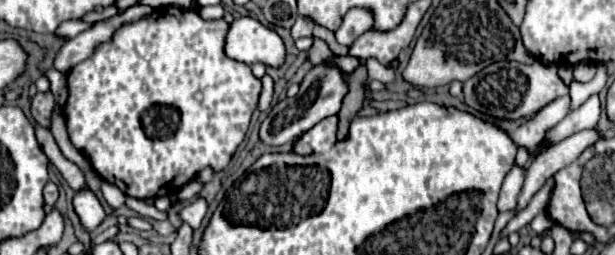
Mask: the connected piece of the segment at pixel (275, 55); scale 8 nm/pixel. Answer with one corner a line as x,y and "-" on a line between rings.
240,16
230,24
224,52
238,62
262,62
266,66
280,66
286,56
282,38
250,16

